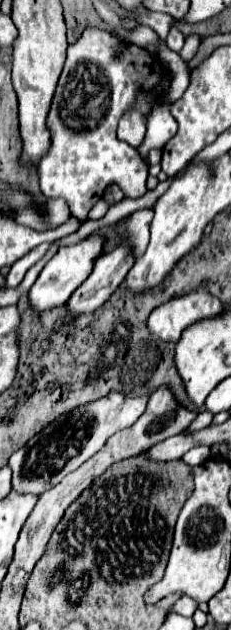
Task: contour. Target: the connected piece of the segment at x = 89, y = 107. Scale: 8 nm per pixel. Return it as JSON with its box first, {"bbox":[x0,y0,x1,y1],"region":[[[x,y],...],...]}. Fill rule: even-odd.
{"bbox":[39,28,177,220],"region":[[[85,28],[85,32],[79,36],[75,44],[69,46],[67,50],[67,62],[63,68],[63,74],[59,78],[53,104],[49,110],[47,126],[51,130],[51,150],[47,156],[39,162],[39,186],[41,192],[47,198],[65,198],[69,202],[69,208],[73,208],[73,216],[85,220],[91,206],[103,196],[105,188],[109,184],[117,184],[125,196],[129,198],[139,198],[147,192],[147,176],[149,176],[149,166],[147,166],[147,152],[151,148],[163,148],[169,138],[175,136],[177,132],[177,120],[171,116],[171,106],[169,102],[169,90],[171,90],[171,80],[159,62],[157,56],[145,56],[143,48],[137,44],[125,44],[121,38],[117,38],[113,32],[103,32],[99,28]],[[151,94],[151,112],[149,112],[149,130],[143,143],[135,152],[133,146],[121,142],[117,138],[117,122],[121,114],[125,114],[131,106],[135,106],[139,96]]]}

